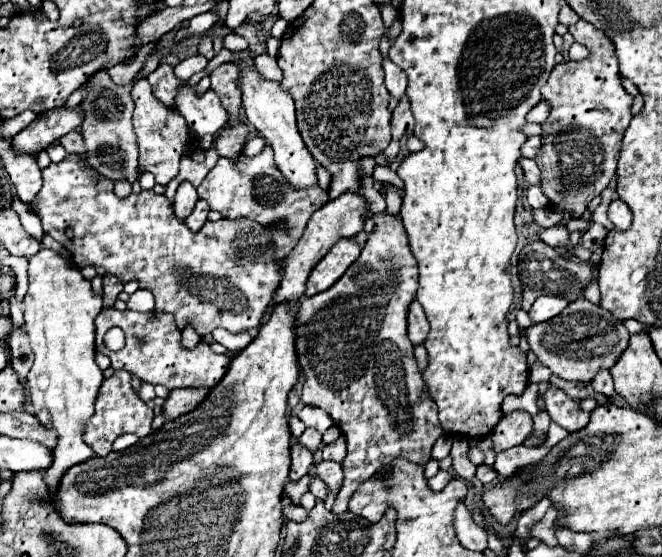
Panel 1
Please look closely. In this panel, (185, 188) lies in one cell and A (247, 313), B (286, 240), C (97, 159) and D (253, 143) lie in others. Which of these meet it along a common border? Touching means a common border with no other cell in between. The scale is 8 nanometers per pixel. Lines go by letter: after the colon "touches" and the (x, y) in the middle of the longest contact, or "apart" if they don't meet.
A: touches (175, 213)
B: touches (197, 192)
C: apart
D: apart

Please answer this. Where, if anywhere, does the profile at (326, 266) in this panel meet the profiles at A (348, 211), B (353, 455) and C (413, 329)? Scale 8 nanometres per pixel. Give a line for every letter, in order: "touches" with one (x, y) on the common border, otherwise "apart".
A: touches (320, 259)
B: touches (338, 278)
C: apart

